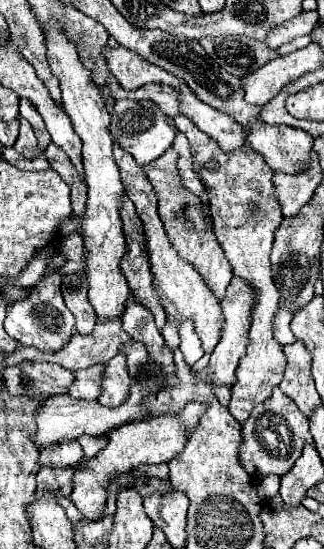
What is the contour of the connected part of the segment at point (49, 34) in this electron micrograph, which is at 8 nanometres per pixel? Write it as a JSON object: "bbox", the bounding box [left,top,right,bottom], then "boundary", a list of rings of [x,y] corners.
{"bbox":[45,25,129,319],"boundary":[[[51,25],[45,31],[45,43],[47,43],[47,57],[51,63],[51,71],[61,81],[61,97],[63,97],[63,109],[71,117],[75,133],[83,141],[83,165],[85,165],[85,183],[89,187],[89,199],[81,221],[81,235],[83,235],[83,247],[85,247],[85,277],[89,283],[89,301],[97,313],[99,319],[107,317],[121,317],[125,303],[129,299],[129,287],[127,279],[123,277],[123,271],[119,267],[123,255],[127,253],[127,243],[123,235],[123,221],[119,217],[125,189],[121,183],[119,167],[113,159],[113,139],[109,133],[111,117],[105,109],[103,95],[97,89],[97,85],[91,79],[91,71],[87,71],[79,63],[79,55],[73,43],[67,41],[63,31],[59,31],[59,25]]]}

